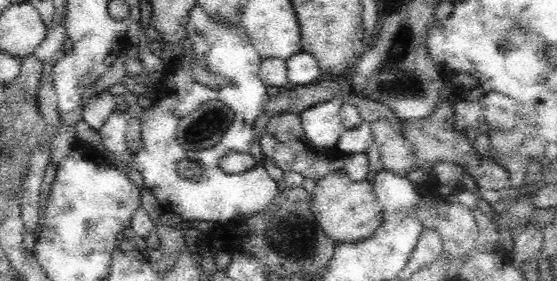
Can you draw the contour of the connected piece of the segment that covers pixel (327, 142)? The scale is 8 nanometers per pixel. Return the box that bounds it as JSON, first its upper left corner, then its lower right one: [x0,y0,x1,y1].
[299,93,347,151]

